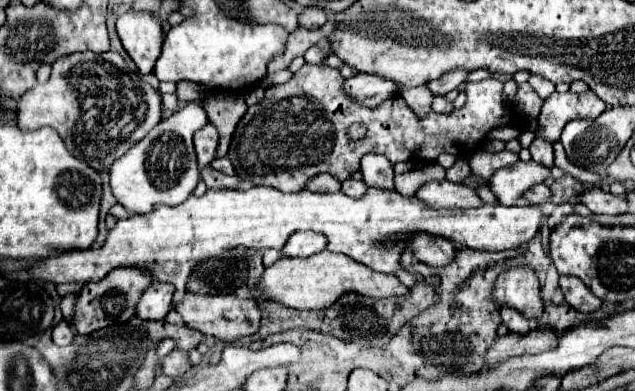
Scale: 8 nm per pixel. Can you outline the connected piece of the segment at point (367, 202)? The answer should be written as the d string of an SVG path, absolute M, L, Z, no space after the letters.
M253 186L249 190L233 190L233 188L209 188L203 196L189 196L183 204L171 208L161 206L149 214L131 214L125 220L117 220L115 228L109 230L103 246L99 250L67 250L53 254L45 260L37 260L31 266L25 268L29 278L43 280L51 284L89 284L103 280L109 272L117 268L137 268L145 274L149 274L153 280L169 282L175 286L173 300L181 300L185 294L185 284L193 272L193 268L213 256L221 256L223 252L231 252L237 246L241 248L253 248L253 250L265 250L265 248L283 248L287 236L291 236L297 230L317 230L327 238L327 250L329 252L341 252L351 258L355 258L361 264L367 264L369 268L377 272L389 272L408 288L413 287L417 277L401 268L399 258L403 250L407 248L407 238L411 234L423 232L431 236L443 236L449 240L455 240L457 244L463 244L467 248L485 250L485 252L497 252L497 250L509 250L519 248L521 244L535 238L537 232L541 232L541 222L547 216L539 210L539 206L513 206L505 208L501 204L483 204L477 208L467 210L431 210L417 198L405 198L397 192L385 192L379 188L367 188L367 192L361 198L351 198L343 192L337 194L315 194L309 190L301 192L281 192L277 188L269 186Z

